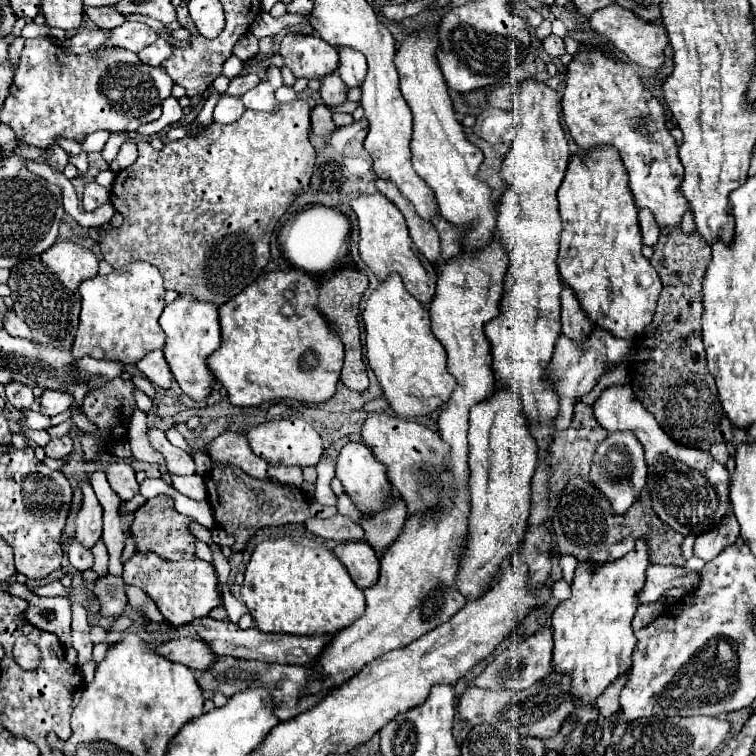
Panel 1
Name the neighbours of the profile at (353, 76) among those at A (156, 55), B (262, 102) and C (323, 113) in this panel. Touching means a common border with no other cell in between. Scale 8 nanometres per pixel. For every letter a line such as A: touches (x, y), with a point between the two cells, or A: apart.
A: apart
B: apart
C: apart

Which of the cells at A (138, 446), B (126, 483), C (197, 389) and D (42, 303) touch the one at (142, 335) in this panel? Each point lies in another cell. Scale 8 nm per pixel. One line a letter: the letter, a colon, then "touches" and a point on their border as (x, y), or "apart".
A: apart
B: apart
C: touches (162, 328)
D: touches (80, 306)

